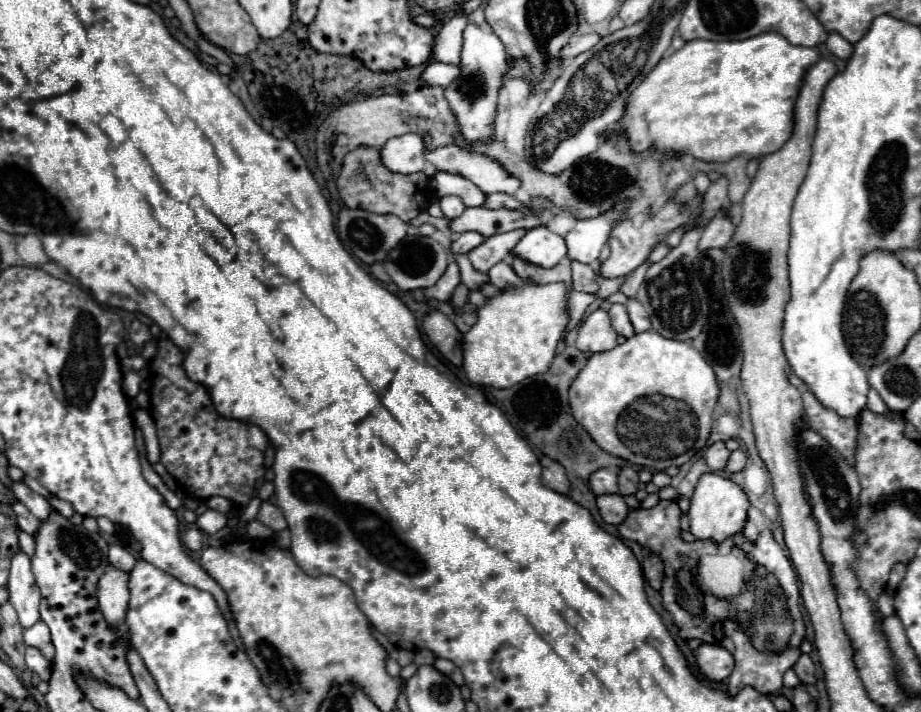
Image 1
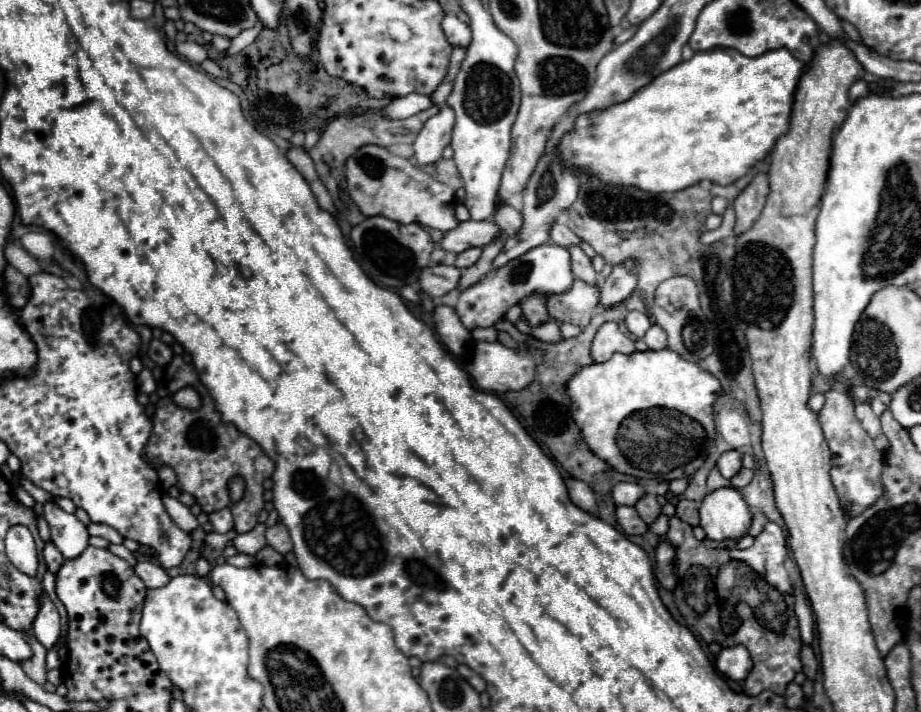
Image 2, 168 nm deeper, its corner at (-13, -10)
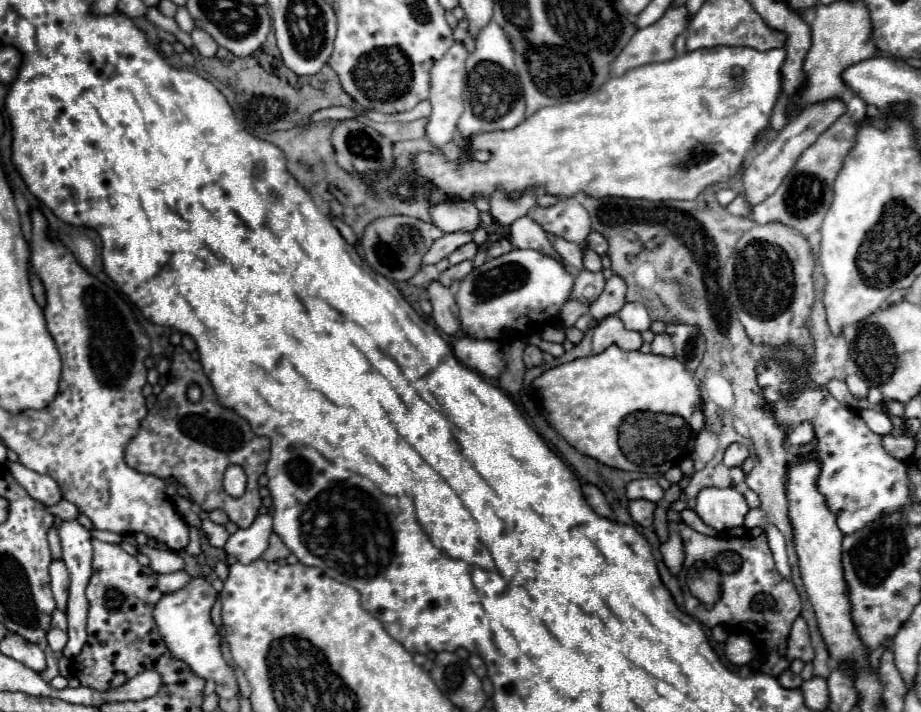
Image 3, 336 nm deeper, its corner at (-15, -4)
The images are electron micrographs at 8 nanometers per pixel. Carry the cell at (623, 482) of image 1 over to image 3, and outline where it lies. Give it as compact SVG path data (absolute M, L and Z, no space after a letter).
M662 503L654 511L654 531L660 537L660 541L666 541L666 537L668 537L668 519L666 519L666 507Z

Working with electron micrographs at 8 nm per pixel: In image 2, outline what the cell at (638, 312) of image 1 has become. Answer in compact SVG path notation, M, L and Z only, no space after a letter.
M652 325L652 327L648 329L648 333L644 335L644 343L646 343L648 349L652 349L652 351L666 349L666 333L662 331L660 325Z

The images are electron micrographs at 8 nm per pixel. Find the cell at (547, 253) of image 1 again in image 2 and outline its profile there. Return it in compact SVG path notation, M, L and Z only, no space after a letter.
M540 245L530 249L518 259L512 259L504 267L492 271L482 281L478 281L474 287L468 287L460 293L456 313L466 329L476 327L492 327L504 315L512 305L518 305L526 295L538 295L542 301L546 301L546 295L560 295L562 291L568 291L574 283L574 275L570 269L570 253L566 247L558 245Z

